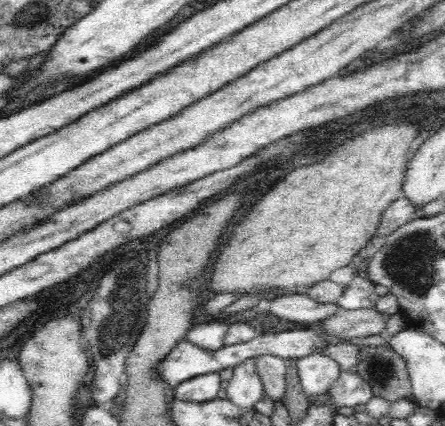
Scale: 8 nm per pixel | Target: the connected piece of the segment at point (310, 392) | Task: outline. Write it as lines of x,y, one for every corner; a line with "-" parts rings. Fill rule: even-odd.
312,353
297,359
300,384
304,393
309,397
322,397
339,380
342,371
337,361
321,353

